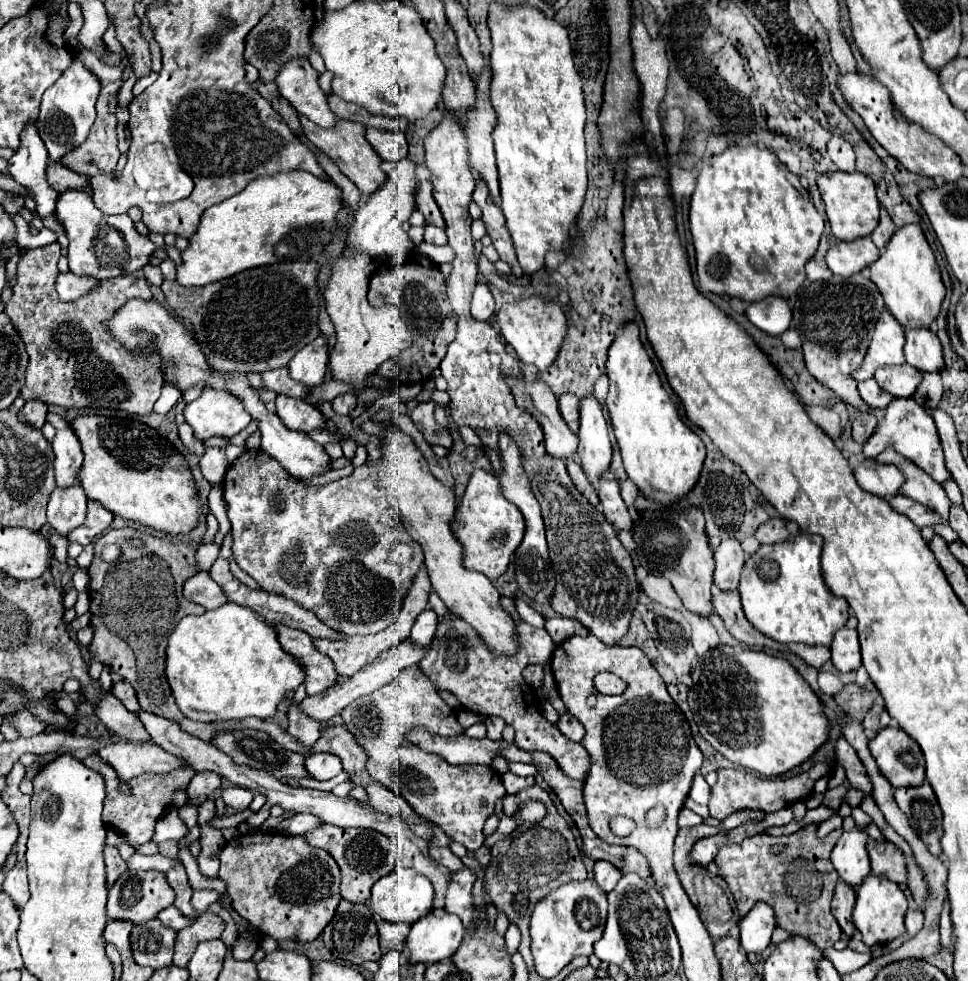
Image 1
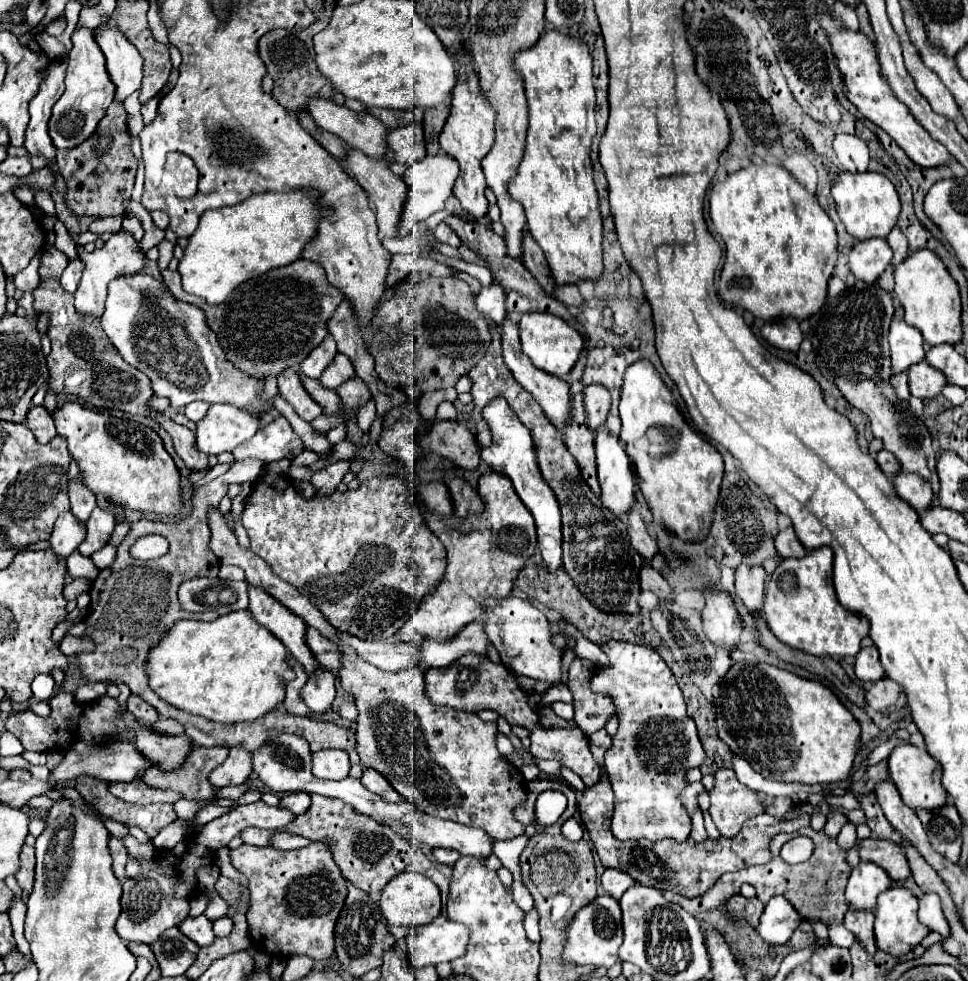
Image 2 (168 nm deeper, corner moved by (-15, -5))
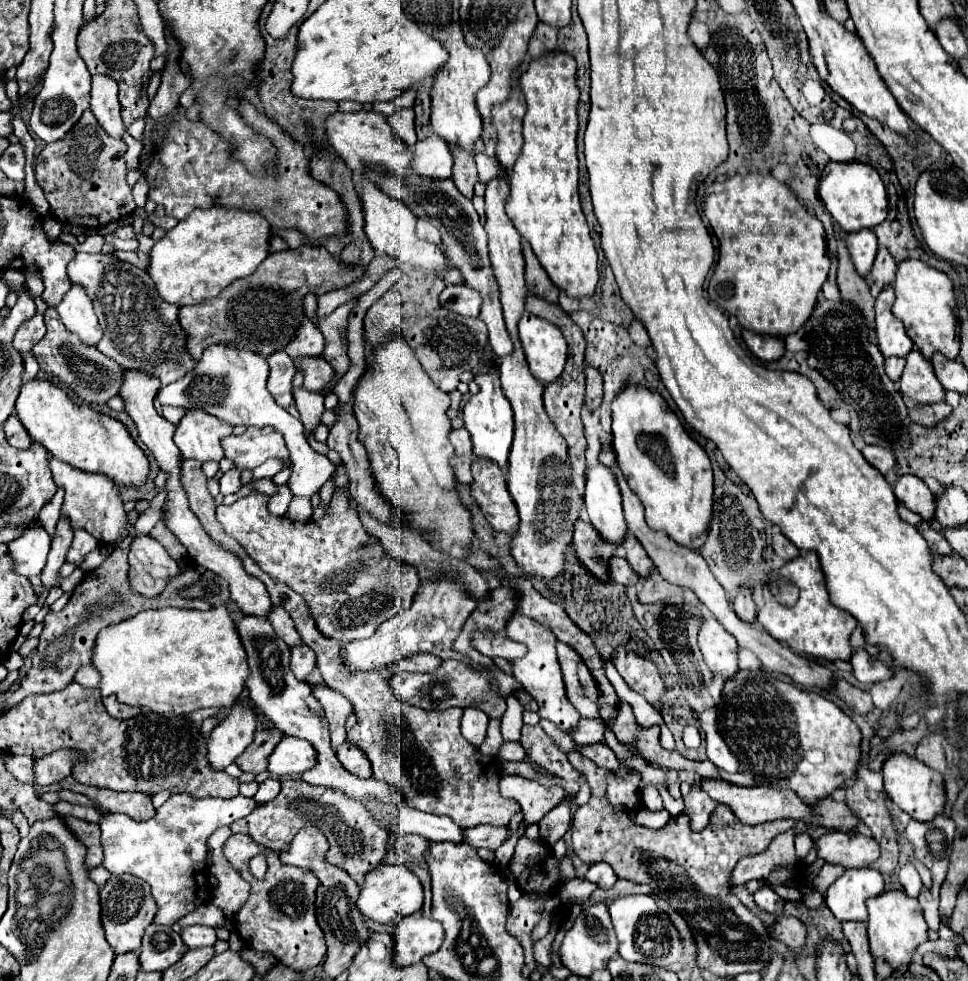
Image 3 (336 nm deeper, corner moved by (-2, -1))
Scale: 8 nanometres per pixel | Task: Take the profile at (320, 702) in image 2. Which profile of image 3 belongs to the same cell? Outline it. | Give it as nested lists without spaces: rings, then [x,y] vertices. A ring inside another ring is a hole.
[[[294,645],[290,647],[290,667],[292,673],[296,675],[296,679],[306,681],[306,677],[310,675],[310,671],[316,667],[316,655],[308,645]]]

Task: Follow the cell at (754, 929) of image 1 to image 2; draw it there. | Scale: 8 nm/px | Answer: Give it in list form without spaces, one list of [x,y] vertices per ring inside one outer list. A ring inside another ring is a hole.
[[[779,895],[765,905],[765,911],[757,925],[757,933],[765,943],[777,947],[777,945],[785,945],[791,939],[799,923],[801,923],[799,913],[785,897]]]

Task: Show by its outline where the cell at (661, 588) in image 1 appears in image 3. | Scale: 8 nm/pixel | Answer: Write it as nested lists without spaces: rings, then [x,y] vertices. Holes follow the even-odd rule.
[[[616,555],[610,559],[610,579],[612,583],[620,583],[620,585],[636,585],[640,581],[640,577],[632,571],[628,561]]]

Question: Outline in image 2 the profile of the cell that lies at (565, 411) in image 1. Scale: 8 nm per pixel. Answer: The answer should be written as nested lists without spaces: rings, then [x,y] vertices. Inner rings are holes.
[[[589,385],[583,389],[583,403],[587,413],[587,427],[595,431],[607,419],[607,413],[611,407],[611,395],[601,385]]]

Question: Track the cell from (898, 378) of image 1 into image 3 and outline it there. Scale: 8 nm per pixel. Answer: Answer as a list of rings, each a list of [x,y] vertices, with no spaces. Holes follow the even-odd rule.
[[[914,347],[906,357],[906,367],[902,373],[902,387],[900,391],[912,397],[918,403],[940,403],[944,401],[944,387],[938,383],[932,363],[922,357],[922,353]]]

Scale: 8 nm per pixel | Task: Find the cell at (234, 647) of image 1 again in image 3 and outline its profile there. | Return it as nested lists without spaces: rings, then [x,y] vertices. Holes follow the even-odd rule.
[[[218,605],[218,607],[212,607],[208,611],[196,611],[196,609],[172,609],[172,607],[164,607],[164,609],[148,609],[148,611],[142,611],[126,621],[120,621],[116,625],[110,625],[110,627],[104,627],[100,629],[100,633],[96,635],[96,641],[94,641],[94,649],[92,649],[92,667],[100,673],[100,693],[102,697],[108,697],[108,695],[116,695],[118,703],[126,703],[126,705],[136,705],[136,707],[148,707],[160,715],[186,715],[186,713],[192,713],[196,709],[204,709],[204,707],[216,707],[216,709],[222,709],[222,707],[232,707],[238,697],[242,695],[242,689],[244,689],[244,679],[250,675],[250,669],[248,669],[248,663],[246,663],[246,653],[242,649],[242,643],[240,643],[240,637],[238,637],[238,631],[234,627],[234,621],[230,617],[230,613],[226,611],[224,605]]]

